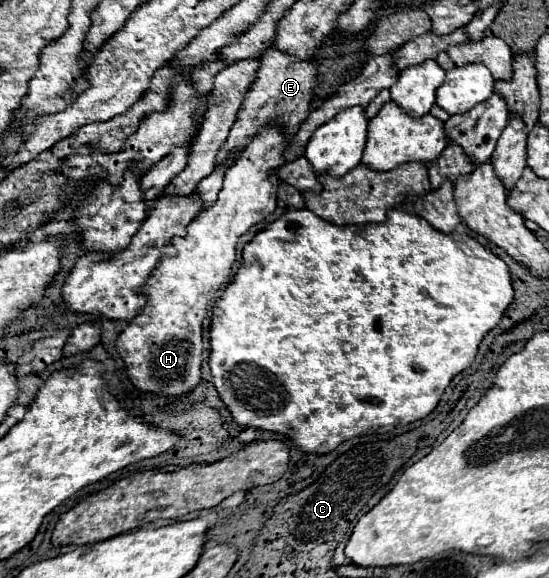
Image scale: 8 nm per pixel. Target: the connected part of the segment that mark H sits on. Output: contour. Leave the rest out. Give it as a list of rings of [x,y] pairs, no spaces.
[[[270,125],[262,129],[256,139],[240,153],[240,157],[232,163],[232,167],[224,175],[224,187],[218,195],[216,205],[212,209],[200,211],[200,215],[186,227],[186,237],[174,239],[174,247],[178,249],[176,257],[160,259],[156,271],[152,271],[150,279],[142,285],[140,293],[146,295],[146,305],[140,313],[128,323],[128,327],[118,335],[116,349],[124,359],[128,369],[128,379],[132,385],[144,393],[166,395],[168,399],[176,401],[182,395],[190,393],[200,383],[200,365],[202,365],[202,321],[206,317],[208,305],[216,299],[218,289],[228,281],[232,273],[232,265],[236,261],[236,243],[238,237],[248,233],[250,227],[262,223],[268,215],[276,211],[276,191],[278,179],[274,169],[284,165],[282,153],[286,151],[288,141],[278,125]]]

